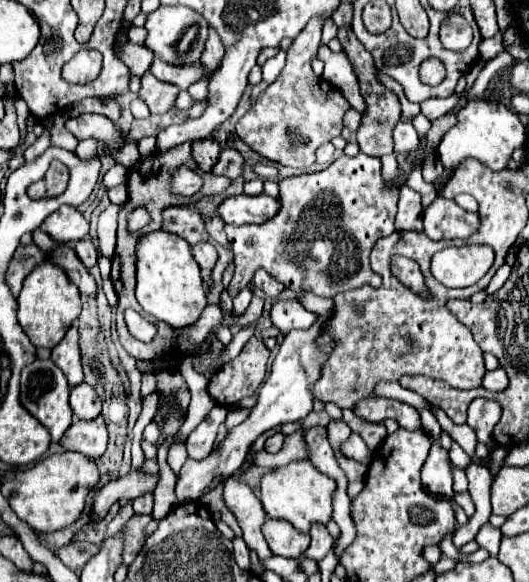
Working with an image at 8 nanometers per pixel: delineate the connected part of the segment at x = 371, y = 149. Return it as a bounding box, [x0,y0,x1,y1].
[338,28,400,156]

